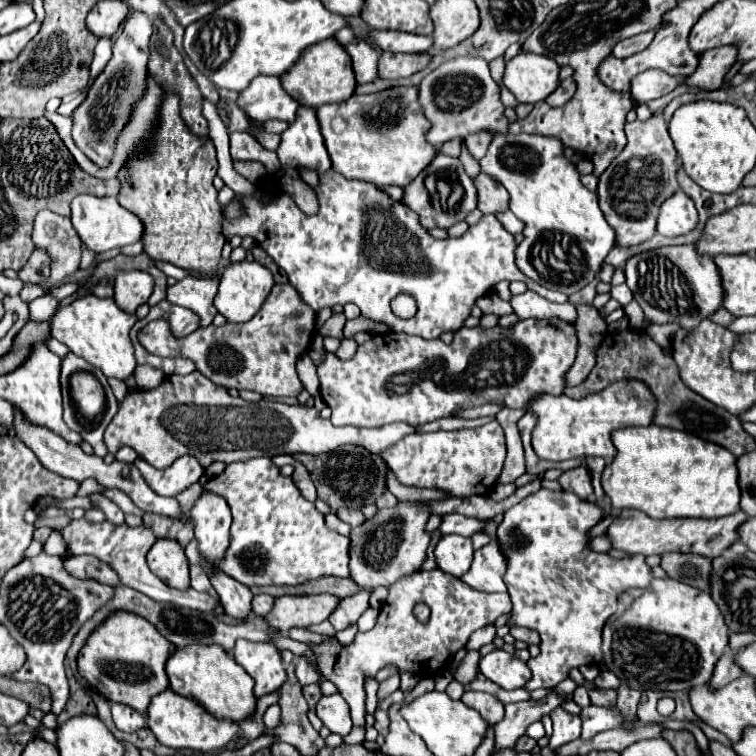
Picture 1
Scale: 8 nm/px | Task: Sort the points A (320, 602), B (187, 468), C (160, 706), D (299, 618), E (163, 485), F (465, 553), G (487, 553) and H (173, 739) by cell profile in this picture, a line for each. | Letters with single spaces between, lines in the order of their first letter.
A D
B E
C H
F
G

